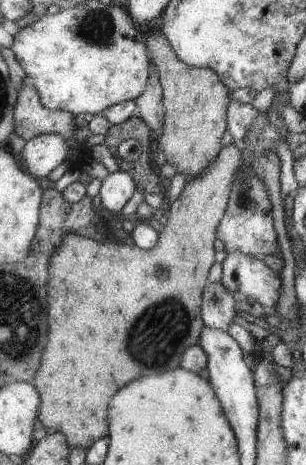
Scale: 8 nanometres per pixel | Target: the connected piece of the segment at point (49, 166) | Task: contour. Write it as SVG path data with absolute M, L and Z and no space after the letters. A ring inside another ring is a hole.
M40 134L25 141L20 155L26 171L46 182L46 176L62 161L69 159L73 147L58 134Z

